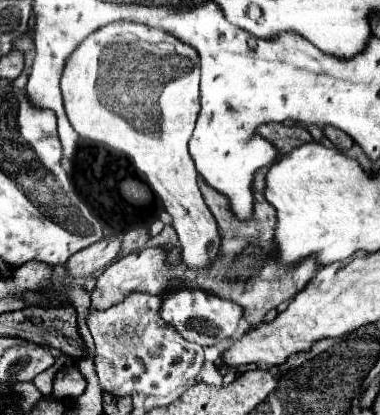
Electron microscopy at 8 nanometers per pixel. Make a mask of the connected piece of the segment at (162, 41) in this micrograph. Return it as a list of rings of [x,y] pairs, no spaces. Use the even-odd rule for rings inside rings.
[[[118,21],[94,31],[66,61],[66,71],[62,73],[62,95],[66,115],[84,139],[104,145],[110,151],[116,151],[128,157],[134,163],[134,169],[144,177],[152,191],[160,197],[164,209],[172,217],[172,227],[178,233],[178,243],[182,249],[182,263],[188,269],[204,271],[208,269],[220,251],[220,233],[214,221],[214,215],[206,207],[194,161],[188,155],[188,139],[194,129],[198,115],[198,55],[188,45],[174,41],[162,29]]]

